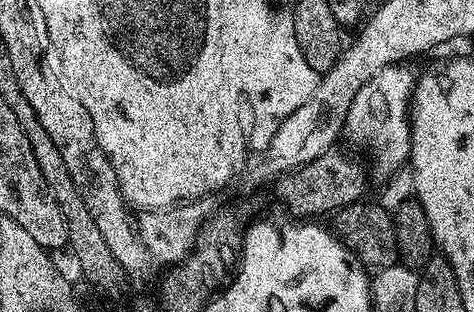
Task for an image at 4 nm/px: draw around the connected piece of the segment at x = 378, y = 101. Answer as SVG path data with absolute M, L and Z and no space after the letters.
M409 63L390 64L380 74L372 74L364 86L352 98L352 106L348 110L348 118L344 129L345 139L350 139L358 148L363 148L370 155L374 163L374 172L380 179L386 180L398 172L398 167L405 165L410 158L410 145L412 137L410 134L410 100L414 97L414 85L416 83L416 72L410 69Z

